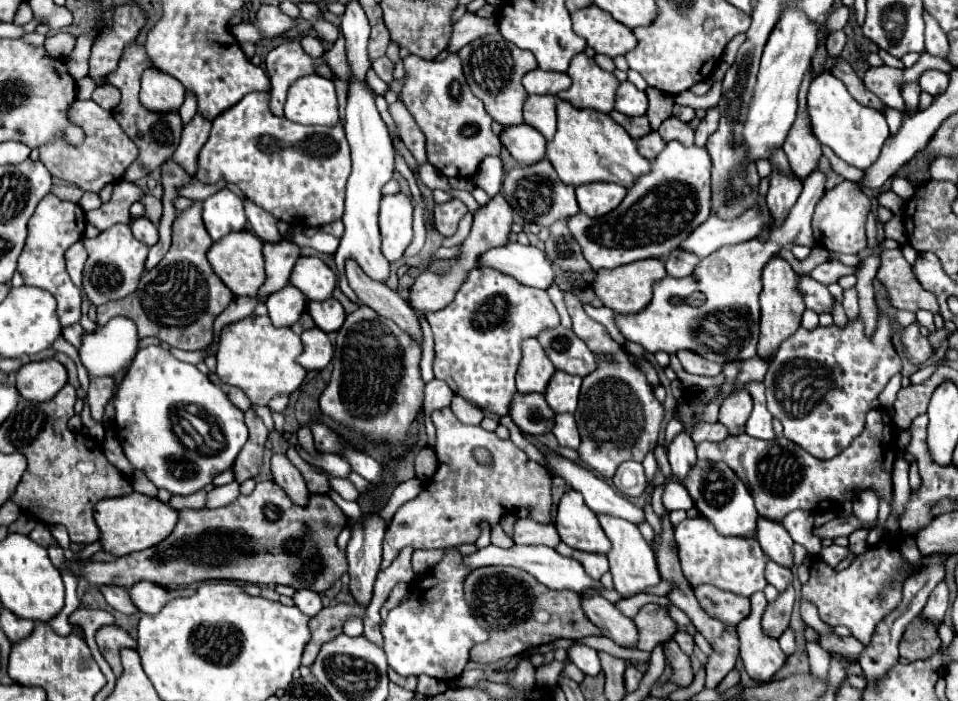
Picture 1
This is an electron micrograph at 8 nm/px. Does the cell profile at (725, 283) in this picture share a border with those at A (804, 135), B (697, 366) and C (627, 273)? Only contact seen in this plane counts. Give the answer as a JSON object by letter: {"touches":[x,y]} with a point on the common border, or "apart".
{"A":{"touches":[808,174]},"B":{"touches":[699,354]},"C":{"touches":[648,301]}}

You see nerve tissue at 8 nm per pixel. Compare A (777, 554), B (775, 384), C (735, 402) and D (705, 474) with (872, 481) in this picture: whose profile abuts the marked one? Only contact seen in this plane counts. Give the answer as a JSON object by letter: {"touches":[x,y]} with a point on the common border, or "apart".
{"A":{"touches":[770,519]},"B":{"touches":[833,456]},"C":{"touches":[737,434]},"D":{"touches":[738,478]}}

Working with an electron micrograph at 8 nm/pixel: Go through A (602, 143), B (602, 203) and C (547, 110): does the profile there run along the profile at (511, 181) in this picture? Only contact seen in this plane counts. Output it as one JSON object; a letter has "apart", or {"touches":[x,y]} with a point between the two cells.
{"A":{"touches":[558,175]},"B":{"touches":[577,200]},"C":"apart"}

